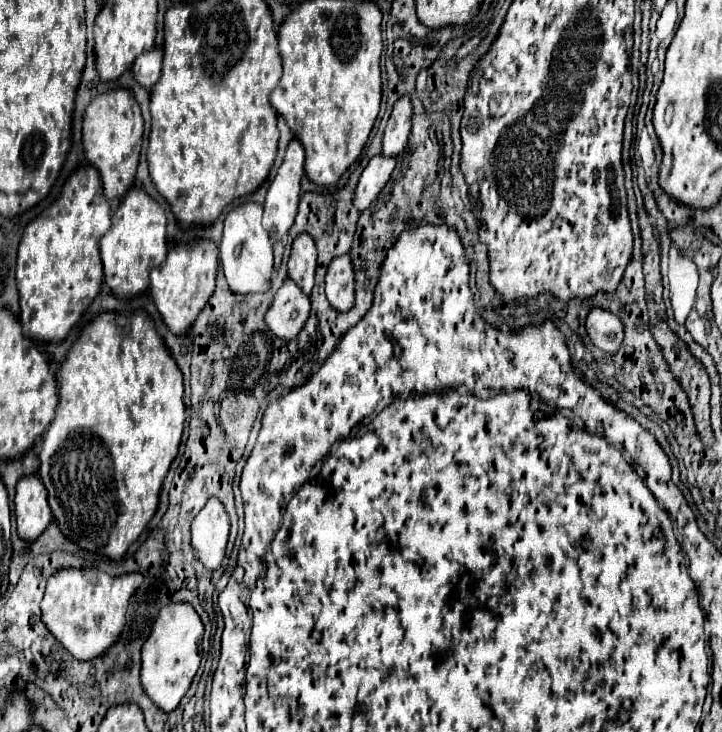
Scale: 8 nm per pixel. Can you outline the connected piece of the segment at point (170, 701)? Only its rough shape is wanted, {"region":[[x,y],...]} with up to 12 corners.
{"region":[[161,609],[143,643],[141,685],[173,711],[199,669],[203,623]]}

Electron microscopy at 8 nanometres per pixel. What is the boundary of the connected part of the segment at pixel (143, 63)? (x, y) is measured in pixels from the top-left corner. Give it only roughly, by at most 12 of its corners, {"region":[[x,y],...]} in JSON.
{"region":[[163,51],[139,55],[131,71],[141,87],[151,89],[161,75]]}

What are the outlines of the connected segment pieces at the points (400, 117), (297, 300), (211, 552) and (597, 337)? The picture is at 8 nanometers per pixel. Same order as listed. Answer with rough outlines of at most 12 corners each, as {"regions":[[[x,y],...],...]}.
{"regions":[[[397,99],[383,135],[383,155],[399,155],[409,141],[413,105]],[[287,279],[265,315],[281,339],[295,339],[311,299]],[[217,497],[195,515],[191,541],[199,561],[225,557],[229,515]],[[593,307],[585,319],[591,341],[615,353],[623,325],[615,313]]]}

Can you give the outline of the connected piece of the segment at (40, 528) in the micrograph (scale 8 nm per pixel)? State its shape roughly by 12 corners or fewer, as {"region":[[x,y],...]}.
{"region":[[39,477],[19,479],[15,517],[19,537],[39,539],[53,523]]}

